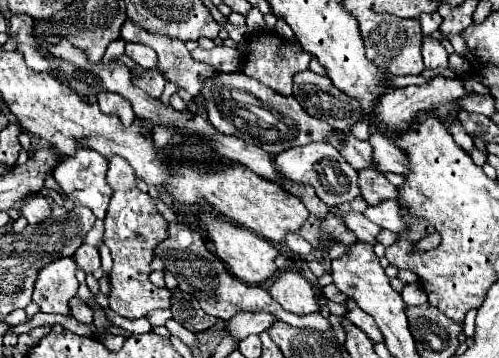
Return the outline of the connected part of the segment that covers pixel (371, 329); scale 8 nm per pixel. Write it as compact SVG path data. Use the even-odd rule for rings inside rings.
M347 298L343 304L347 306L345 318L347 318L349 322L353 322L357 328L361 328L373 342L381 342L381 340L383 340L377 324L375 324L375 320L373 320L367 312L363 312L363 310L355 304L355 300L349 300L349 298Z

